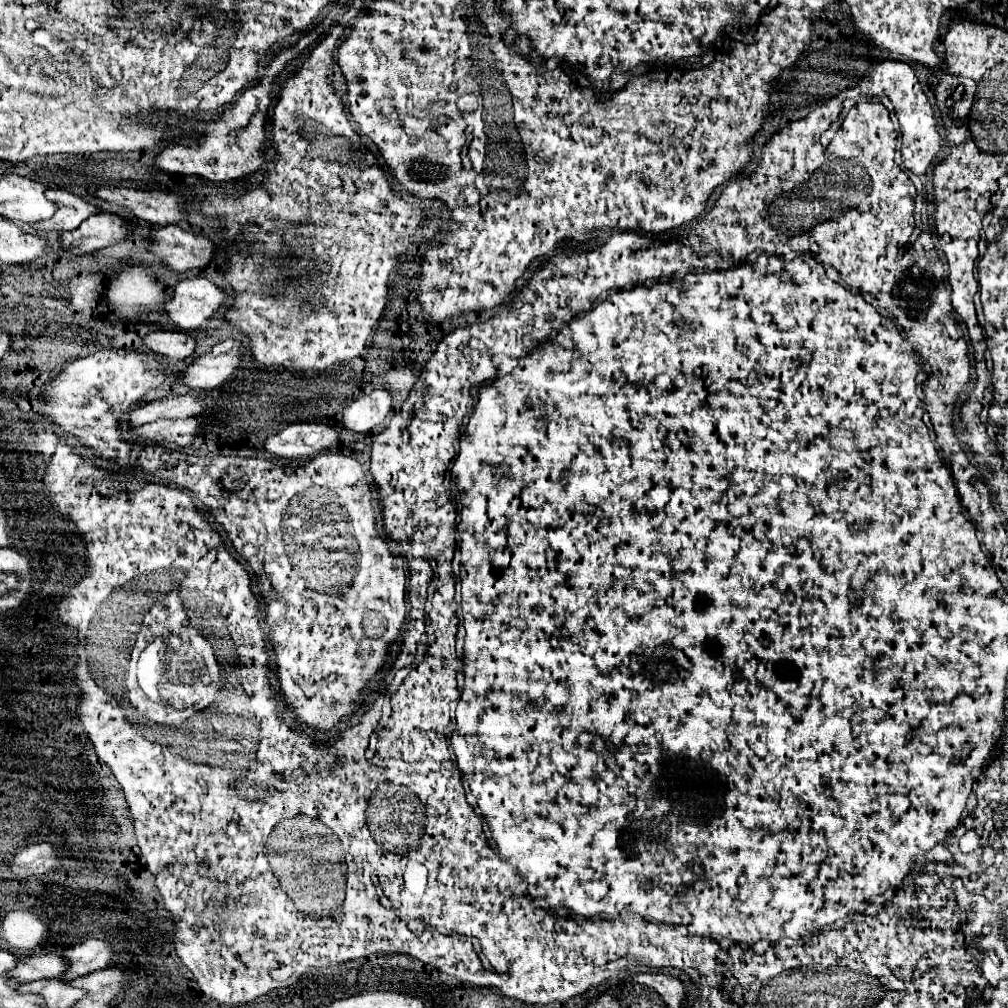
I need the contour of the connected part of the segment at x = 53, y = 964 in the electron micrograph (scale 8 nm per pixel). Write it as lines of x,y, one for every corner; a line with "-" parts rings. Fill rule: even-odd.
32,953
20,959
12,971
6,971
6,975
16,983
30,983
38,979
60,977
66,967
68,963
64,963
64,959
54,953

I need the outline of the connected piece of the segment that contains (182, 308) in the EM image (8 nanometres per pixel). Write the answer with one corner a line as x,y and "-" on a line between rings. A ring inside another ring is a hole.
204,277
182,279
174,287
174,295
166,299
164,315
168,315
174,327
194,331
212,319
224,299
226,293

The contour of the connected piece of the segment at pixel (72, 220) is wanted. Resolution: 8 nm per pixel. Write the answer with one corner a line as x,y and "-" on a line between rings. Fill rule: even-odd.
48,189
46,199
52,201
58,207
54,217
50,217
50,229
52,231
60,231
60,233
62,231
72,231
84,219
98,213
98,209
92,207
90,203
86,203
82,197
72,195
64,189

